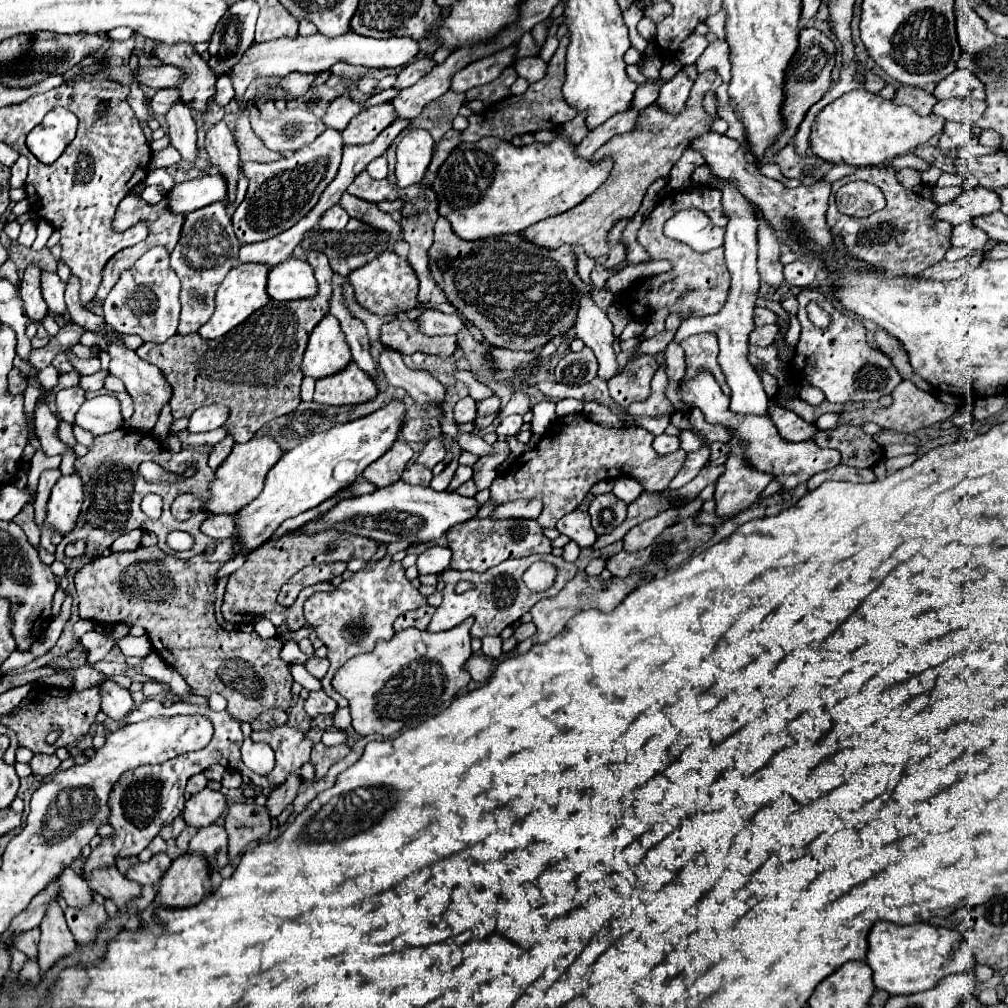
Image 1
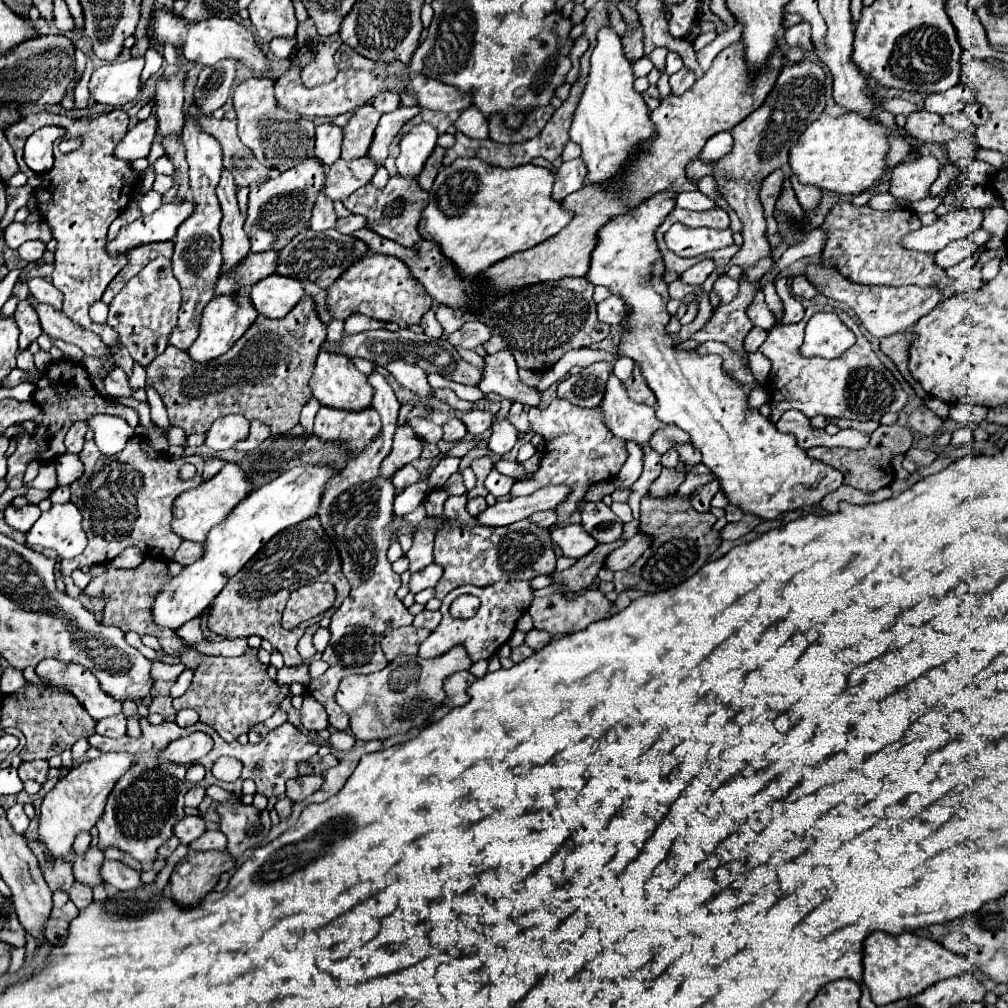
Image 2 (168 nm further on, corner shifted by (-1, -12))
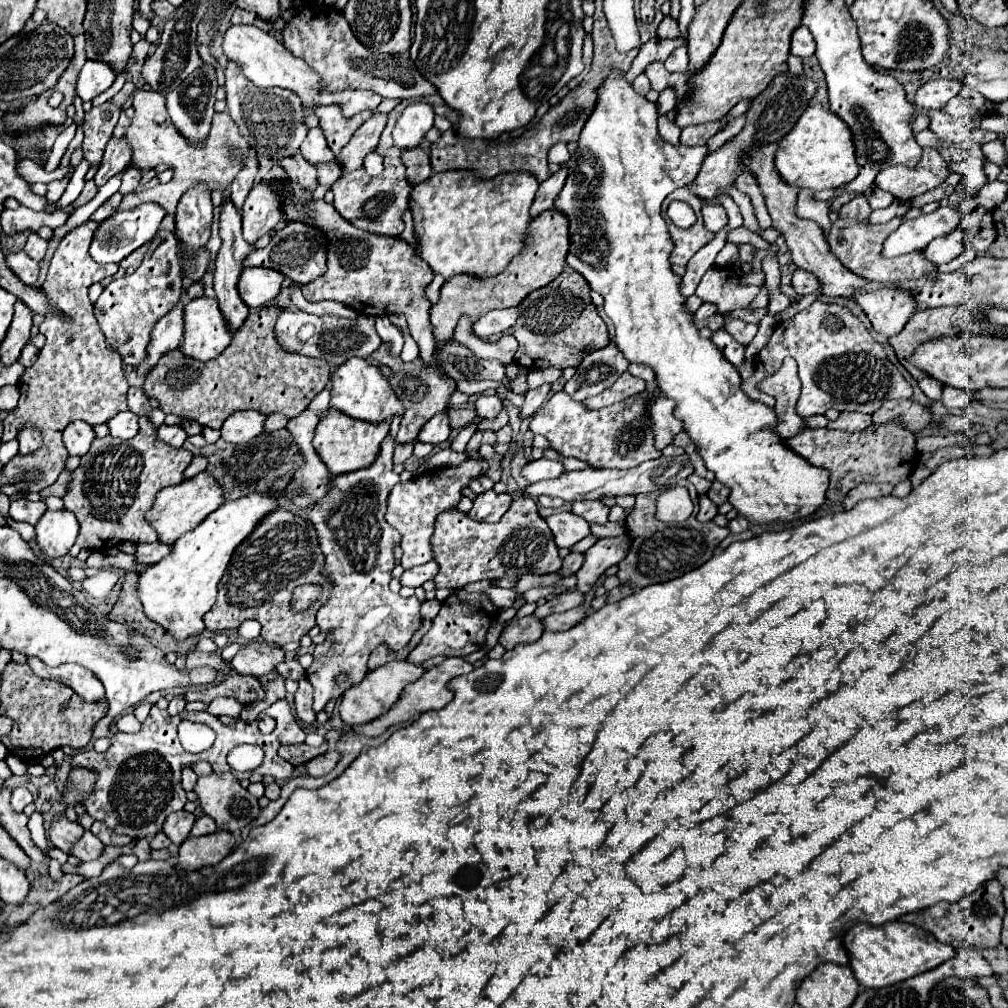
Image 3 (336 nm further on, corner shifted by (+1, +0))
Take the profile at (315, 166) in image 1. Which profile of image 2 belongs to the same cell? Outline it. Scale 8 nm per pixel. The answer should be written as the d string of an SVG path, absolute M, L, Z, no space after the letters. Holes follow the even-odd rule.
M309 157L309 161L303 161L301 165L295 165L279 177L269 179L251 189L245 233L251 239L253 253L267 249L281 251L309 223L313 203L317 201L317 193L325 187L325 171L327 167L321 165L321 161Z

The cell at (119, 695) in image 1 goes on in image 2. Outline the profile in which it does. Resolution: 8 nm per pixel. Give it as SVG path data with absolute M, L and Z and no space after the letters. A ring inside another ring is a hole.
M45 659L35 671L53 685L69 689L95 721L121 713L121 703L97 685L97 677L93 677L83 665L61 665L57 659Z

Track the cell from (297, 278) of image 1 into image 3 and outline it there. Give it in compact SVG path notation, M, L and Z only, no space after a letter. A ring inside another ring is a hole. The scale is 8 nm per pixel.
M263 267L243 269L243 273L239 275L239 295L243 297L243 303L249 309L263 307L273 297L277 297L283 279L285 277L273 269Z

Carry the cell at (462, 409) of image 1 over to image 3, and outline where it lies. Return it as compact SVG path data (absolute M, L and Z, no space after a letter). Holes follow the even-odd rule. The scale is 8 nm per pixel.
M439 413L439 415L435 415L433 419L429 419L429 421L421 427L421 431L419 431L419 435L417 435L417 441L421 441L421 443L431 443L431 445L439 445L439 443L447 441L449 433L451 433L451 427L449 427L447 415L445 415L445 413Z

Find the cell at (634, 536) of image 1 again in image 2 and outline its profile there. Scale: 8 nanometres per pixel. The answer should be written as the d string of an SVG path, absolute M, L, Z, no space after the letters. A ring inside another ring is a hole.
M637 533L635 537L631 537L623 547L615 549L613 553L609 553L605 565L611 569L611 571L623 571L623 569L629 569L651 545L651 537L645 535L645 533Z

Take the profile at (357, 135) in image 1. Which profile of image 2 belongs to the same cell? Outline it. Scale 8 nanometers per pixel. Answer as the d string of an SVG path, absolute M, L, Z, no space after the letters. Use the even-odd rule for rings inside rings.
M371 101L355 111L351 121L343 127L343 153L341 159L357 159L367 153L373 133L377 129L377 121L381 119L381 113L377 113L371 105Z

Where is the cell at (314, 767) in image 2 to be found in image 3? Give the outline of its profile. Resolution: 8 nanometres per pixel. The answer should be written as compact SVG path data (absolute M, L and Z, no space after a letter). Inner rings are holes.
M305 743L301 745L287 745L287 747L281 747L279 749L279 755L289 761L295 769L301 769L305 765L305 761L311 761L315 759L317 755L323 755L327 751L327 743L323 743L321 747L309 747Z

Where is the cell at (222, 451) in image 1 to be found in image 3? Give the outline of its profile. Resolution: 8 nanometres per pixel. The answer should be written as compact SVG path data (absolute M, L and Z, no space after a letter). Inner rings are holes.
M197 455L197 457L191 459L191 465L183 471L183 477L185 477L185 479L191 479L191 477L195 477L197 473L201 473L205 467L207 467L205 457L203 457L203 455Z

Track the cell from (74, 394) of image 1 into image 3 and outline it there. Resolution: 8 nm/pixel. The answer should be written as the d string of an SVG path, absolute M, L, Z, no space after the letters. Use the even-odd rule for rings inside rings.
M75 421L71 423L65 433L63 433L63 441L65 441L65 447L69 451L69 455L79 455L83 457L89 447L91 447L91 441L95 439L95 431L91 425L83 423L83 421Z

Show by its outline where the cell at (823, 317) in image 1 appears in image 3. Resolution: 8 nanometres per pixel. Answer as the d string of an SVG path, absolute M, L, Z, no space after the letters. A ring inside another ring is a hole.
M713 265L701 279L695 295L703 301L715 303L719 307L719 313L733 311L747 307L755 295L759 293L759 287L755 285L743 285L739 273L731 273L725 277L725 269Z

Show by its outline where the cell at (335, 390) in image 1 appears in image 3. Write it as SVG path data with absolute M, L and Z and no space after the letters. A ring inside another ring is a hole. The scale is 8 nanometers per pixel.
M331 409L329 415L319 421L315 437L313 437L313 445L319 453L319 457L323 459L323 463L329 467L331 475L343 475L343 473L367 469L367 465L373 465L387 433L389 433L387 421L383 421L379 425L371 425L367 421L355 421L347 415Z

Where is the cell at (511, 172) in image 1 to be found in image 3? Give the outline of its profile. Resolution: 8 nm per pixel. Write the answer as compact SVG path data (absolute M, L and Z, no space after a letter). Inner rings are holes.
M445 171L433 173L427 181L413 185L409 209L415 221L415 239L421 245L419 257L431 267L433 273L445 279L455 275L493 277L501 273L509 261L523 249L523 235L529 227L529 209L539 183L531 173L503 173L491 181L479 181L471 171Z

